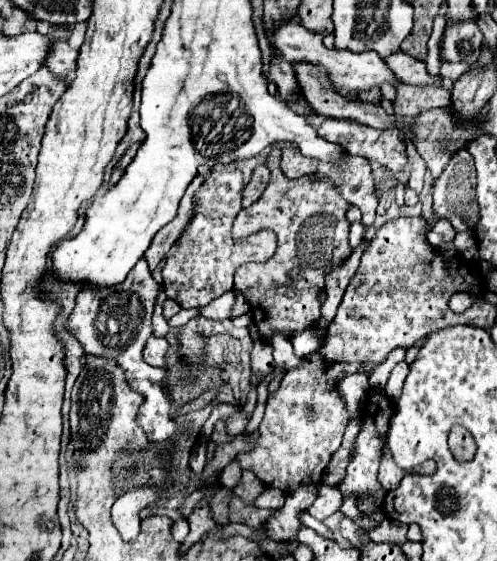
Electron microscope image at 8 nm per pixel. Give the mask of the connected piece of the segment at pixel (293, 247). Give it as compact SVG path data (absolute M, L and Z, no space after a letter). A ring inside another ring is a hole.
M274 148L266 158L270 182L264 194L256 204L240 210L234 222L236 238L250 236L264 228L274 230L278 236L278 250L270 262L240 266L234 278L234 288L246 296L254 322L264 340L270 340L274 332L292 336L298 330L316 328L320 318L320 286L314 286L310 290L304 288L308 270L318 270L324 276L326 270L340 266L352 252L348 246L350 222L346 220L346 212L352 204L340 196L336 184L328 178L316 178L314 174L302 176L298 180L286 178L278 166L278 152L280 150ZM292 268L302 268L302 278L298 282L292 282L288 276Z

